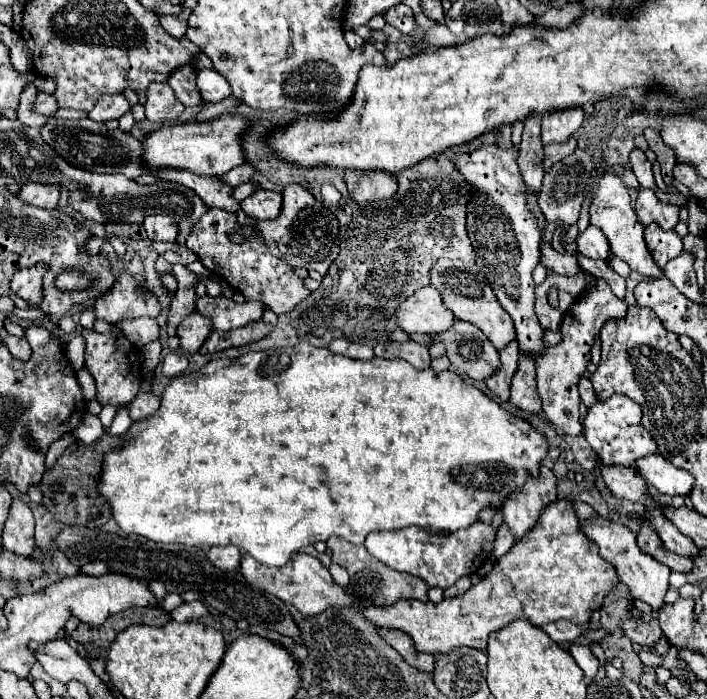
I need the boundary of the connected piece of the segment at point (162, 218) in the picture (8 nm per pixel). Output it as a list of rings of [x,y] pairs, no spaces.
[[[151,215],[143,223],[147,237],[153,241],[175,241],[177,239],[177,223],[167,215]]]

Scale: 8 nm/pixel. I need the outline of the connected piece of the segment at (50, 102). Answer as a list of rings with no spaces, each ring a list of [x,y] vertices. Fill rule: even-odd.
[[[38,93],[33,109],[41,115],[53,115],[57,111],[57,103],[53,95]]]

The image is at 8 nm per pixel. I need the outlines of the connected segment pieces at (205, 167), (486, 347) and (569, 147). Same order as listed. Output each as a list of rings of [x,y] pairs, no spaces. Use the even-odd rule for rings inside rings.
[[[221,115],[207,123],[175,123],[175,125],[163,125],[157,131],[145,133],[145,139],[141,141],[143,153],[141,163],[155,171],[155,169],[187,169],[195,175],[205,177],[221,177],[233,167],[243,165],[243,153],[239,147],[239,135],[245,129],[247,119],[245,117],[233,117],[233,115]]]
[[[461,319],[443,333],[435,333],[431,343],[443,343],[451,369],[463,377],[483,381],[499,367],[499,353],[485,333]]]
[[[571,137],[565,145],[549,145],[545,147],[545,159],[543,159],[543,167],[545,171],[549,171],[549,167],[553,167],[555,161],[561,161],[567,153],[575,151],[575,139]]]

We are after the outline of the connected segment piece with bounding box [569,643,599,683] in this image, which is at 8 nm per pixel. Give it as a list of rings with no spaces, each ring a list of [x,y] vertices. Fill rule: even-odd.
[[[573,643],[571,649],[569,649],[569,653],[571,653],[571,657],[575,659],[575,663],[583,669],[585,681],[587,681],[587,683],[593,681],[593,677],[597,675],[597,669],[599,669],[599,661],[597,661],[597,657],[591,653],[591,649],[589,649],[587,645],[583,645],[583,643]]]

